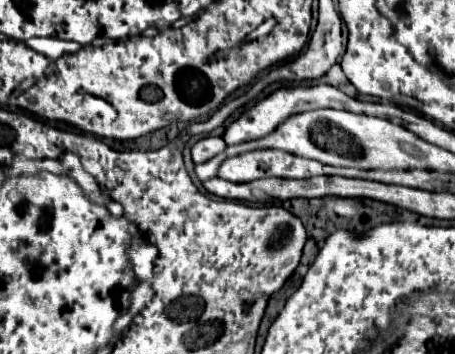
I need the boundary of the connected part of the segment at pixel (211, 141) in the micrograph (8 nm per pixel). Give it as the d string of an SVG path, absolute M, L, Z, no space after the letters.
M203 137L203 139L199 139L199 141L193 145L191 157L193 157L195 163L203 163L203 161L215 157L217 153L221 153L225 147L227 147L227 145L225 145L225 141L223 141L221 137Z

